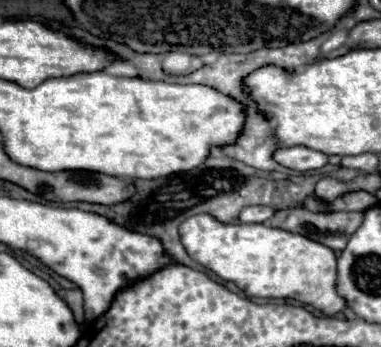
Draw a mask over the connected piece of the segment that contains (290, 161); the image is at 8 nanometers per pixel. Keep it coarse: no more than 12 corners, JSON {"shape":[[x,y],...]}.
{"shape":[[281,147],[273,159],[293,171],[321,169],[327,155]]}

